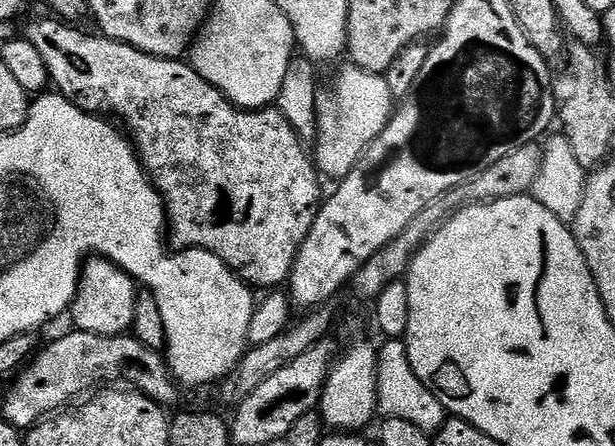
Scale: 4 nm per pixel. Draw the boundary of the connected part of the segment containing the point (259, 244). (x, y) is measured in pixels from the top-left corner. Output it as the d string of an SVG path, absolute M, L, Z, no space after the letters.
M55 17L47 19L35 19L28 25L25 37L36 47L37 53L47 66L47 73L52 84L57 86L58 94L64 95L74 107L80 107L82 111L94 113L104 117L114 117L125 128L135 151L138 154L140 163L147 170L147 176L151 183L159 191L159 196L163 199L165 208L165 227L169 232L169 243L175 249L198 249L208 251L217 257L226 267L230 267L244 283L252 288L267 287L263 289L275 289L288 282L293 261L297 257L300 245L305 241L309 229L313 225L315 215L321 206L321 194L319 195L320 172L317 164L301 142L300 135L291 127L277 109L244 109L230 103L222 93L209 81L205 81L195 72L190 62L180 61L179 59L162 59L156 55L150 55L144 51L139 51L136 47L131 47L127 43L119 43L115 39L109 39L102 34L86 35L75 25L68 25Z

